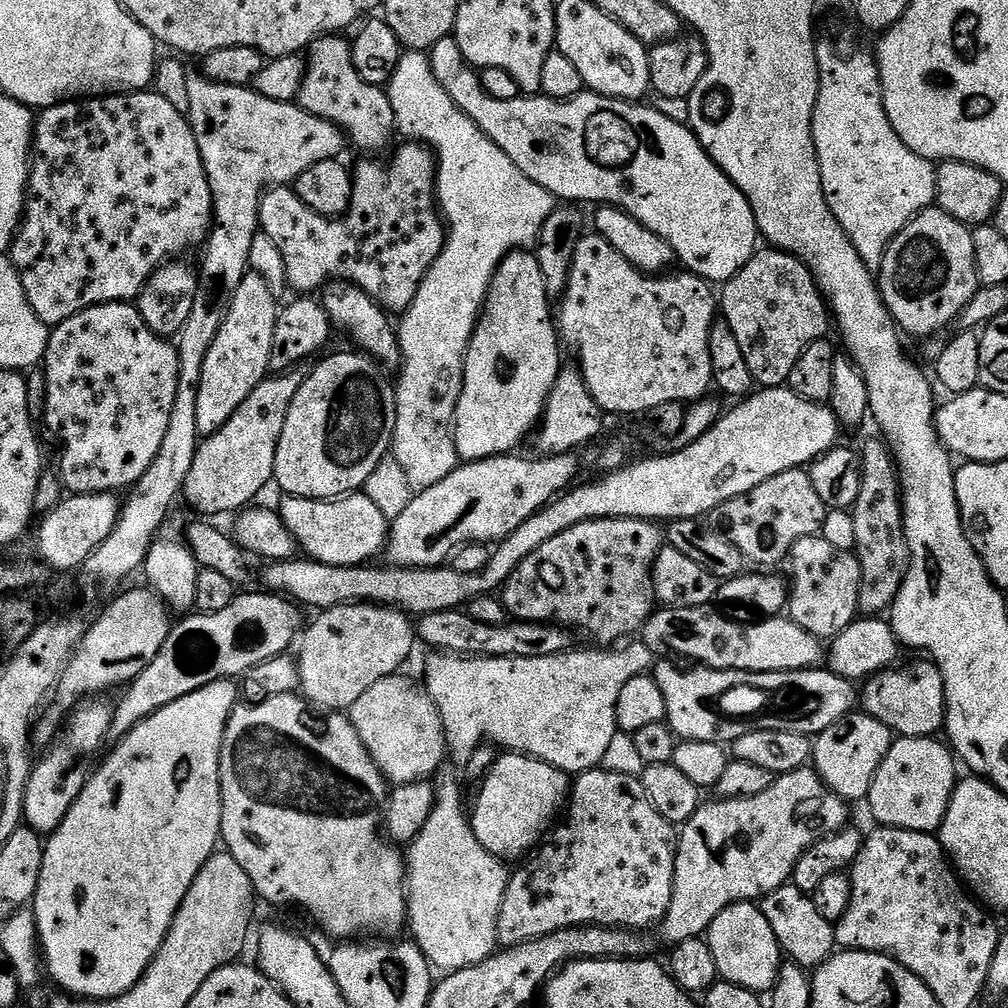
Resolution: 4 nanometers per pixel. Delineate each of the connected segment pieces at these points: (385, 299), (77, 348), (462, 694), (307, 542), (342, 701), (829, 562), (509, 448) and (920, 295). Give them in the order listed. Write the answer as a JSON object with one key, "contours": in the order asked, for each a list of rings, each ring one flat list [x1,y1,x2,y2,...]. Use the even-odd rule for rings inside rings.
{"contours":[[[404,142,401,145,401,148,393,154,389,164,383,164,380,158,364,158,364,161,357,168,354,168,352,172,352,197,348,199,347,212,339,218,320,216,314,210,310,210,310,206,302,203,297,198,295,191,288,186,273,187,271,190,265,191,264,195,260,197,260,232,263,235,268,235,269,242,276,247,276,252,280,255,280,264,284,267,284,276,296,294,316,294,329,282,343,282,360,288,375,304,380,305,389,314,402,314,408,309,410,302,414,302,414,294,418,294,422,278,426,278,430,266,434,266,438,254,444,248,446,225,436,203,436,157,432,149,415,142]],[[121,302,119,304,99,304,93,308,87,308,82,310,78,314,74,314,74,318,66,318,66,322,55,325,51,329,48,338,48,349,44,355,42,361,42,367,44,370,44,377,46,378,46,410,42,417,43,423,48,423,48,428,54,435,60,439,60,444,64,449,60,452,60,469,58,469,58,475,60,477,60,483,64,485,65,489,69,493,77,496,85,496,86,494,98,494,99,492,111,492,113,494,123,493,125,490,131,489,132,485,142,478,142,474,146,474,146,470,150,470,150,462,154,462,154,454,158,454,158,446,162,446,162,438,166,438,166,426,170,426,170,410,174,410,174,394,178,394,178,354,176,353,176,344,171,339,154,334,154,330,150,330,150,326,146,326,146,322,140,317,140,312,131,303]],[[628,642,620,647,601,650,592,646,589,652,569,650,550,654,546,658,429,655,432,657,424,668,422,684,441,716,447,755,453,760,451,763,456,766,465,764,473,750,485,740,505,753,533,756,569,774,600,767,602,757,618,730,616,710,622,686,626,686,630,678,645,675,654,664,654,654,644,643]],[[349,494,334,500,311,500,285,495,283,499,278,505,282,522,307,559,330,566,364,566,385,551,390,522,368,496]],[[343,604,317,616,320,617,309,628,307,625,299,637,298,663,299,691,309,705,320,710,349,710,376,682,401,671,412,652,412,643,418,640,413,621,399,608]],[[817,534,798,538,788,551,787,564,786,576,790,581,787,619,817,636,821,642,831,641,832,637,842,634,842,630,846,630,846,626,850,626,858,616,860,563,855,555,837,550,826,542,824,536]],[[528,250,510,253,496,268,464,359,464,385,458,398,454,421,456,449,461,461,489,460,491,456,515,453,519,449,516,447,528,435,529,439,539,425,550,398,550,390,562,367,562,341,554,323,553,309,548,309,548,304,550,298,546,294,542,269,538,267,535,255]],[[935,206,919,212,884,251,878,287,901,333,932,336,951,320,959,321,960,311,974,298,978,287,972,228]]]}

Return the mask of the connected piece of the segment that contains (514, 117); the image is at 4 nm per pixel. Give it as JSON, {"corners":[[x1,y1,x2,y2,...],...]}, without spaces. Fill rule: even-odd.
{"corners":[[455,35,442,38,442,42,438,42,430,50,430,59,434,78,438,78,442,90,446,90,446,94,454,100,458,110,462,110,462,114,469,116,484,131,486,138,490,138,490,142,494,142,494,146,498,146,498,150,502,150,502,154,506,154,506,158,510,158,510,162,514,162,514,166,518,166,518,170,522,170,522,174,526,174,526,178,538,182,538,186,542,186,547,192,551,192,553,196,561,201,580,202,576,200,585,200,586,203,592,204,591,206,615,206,622,209,626,214,638,218,638,222,642,222,642,226,654,230,654,234,658,234,658,238,666,238,666,242,670,242,670,246,676,252,677,261,681,265,684,263,683,267,691,272,693,276,700,276,703,280,707,280,713,285,717,284,716,286,723,285,725,282,734,279,744,269,746,262,750,262,750,258,758,251,758,243,756,244,756,240,758,241,758,229,754,218,754,210,750,210,750,202,746,202,742,190,738,190,738,186,734,186,734,182,730,182,730,178,713,162,710,154,698,142,698,138,694,135,692,129,685,126,681,121,672,119,660,112,655,106,647,108,647,103,615,100,609,96,599,96,598,93,591,90,585,90,579,96,569,100,552,100,543,94,534,96,519,95,509,100,490,98,486,94,486,90,482,90,482,82,477,69,473,68,460,53,460,47]]}

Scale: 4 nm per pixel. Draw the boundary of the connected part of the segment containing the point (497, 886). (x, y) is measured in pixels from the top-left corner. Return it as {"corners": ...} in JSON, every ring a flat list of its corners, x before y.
{"corners":[[444,766,436,772,434,810,406,848,406,924,429,965,444,974,474,966,497,951,498,914,510,875,509,865,478,842,463,808,459,783,455,767]]}

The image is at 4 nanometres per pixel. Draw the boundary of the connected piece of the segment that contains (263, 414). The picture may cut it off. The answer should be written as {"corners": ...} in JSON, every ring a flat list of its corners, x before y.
{"corners":[[305,362,289,372,265,376,254,390,250,390,246,402,234,410,230,422,226,422,222,430,201,439,182,493,189,506,204,515,201,517,216,518,212,516,220,516,223,512,239,513,255,501,252,499,267,484,273,483,278,442,282,438,282,426,286,426,286,414,290,414,290,402,294,402,294,394,298,394,312,369,313,365]]}

